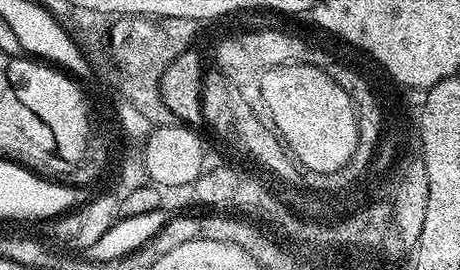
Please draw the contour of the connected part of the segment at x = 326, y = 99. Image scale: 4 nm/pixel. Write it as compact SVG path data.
M314 63L273 67L263 73L260 93L262 107L270 114L268 119L274 131L307 172L333 176L341 170L344 153L352 149L352 116L340 85L326 69Z

